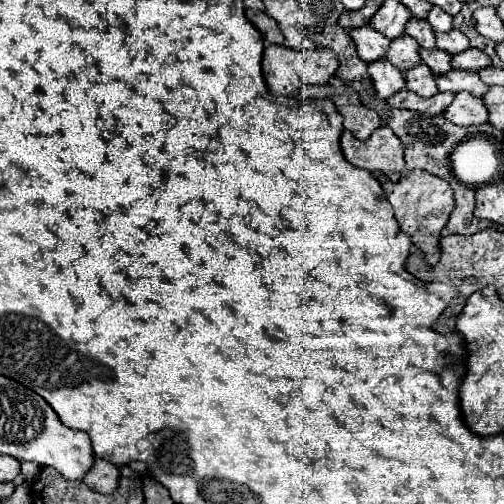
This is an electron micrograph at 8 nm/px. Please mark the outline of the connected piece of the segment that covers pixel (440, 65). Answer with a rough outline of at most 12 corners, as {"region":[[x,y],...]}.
{"region":[[421,49],[421,61],[443,75],[451,69],[451,55],[441,49]]}

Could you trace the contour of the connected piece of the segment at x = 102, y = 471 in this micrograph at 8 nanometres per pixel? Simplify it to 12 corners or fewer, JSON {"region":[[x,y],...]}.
{"region":[[97,457],[85,485],[107,495],[119,487],[119,467]]}

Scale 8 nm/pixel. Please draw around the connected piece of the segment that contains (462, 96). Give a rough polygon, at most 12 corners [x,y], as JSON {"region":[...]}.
{"region":[[457,93],[443,115],[457,125],[489,119],[483,99]]}

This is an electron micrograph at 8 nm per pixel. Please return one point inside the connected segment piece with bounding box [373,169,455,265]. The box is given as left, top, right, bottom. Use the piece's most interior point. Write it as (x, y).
(422, 202)

